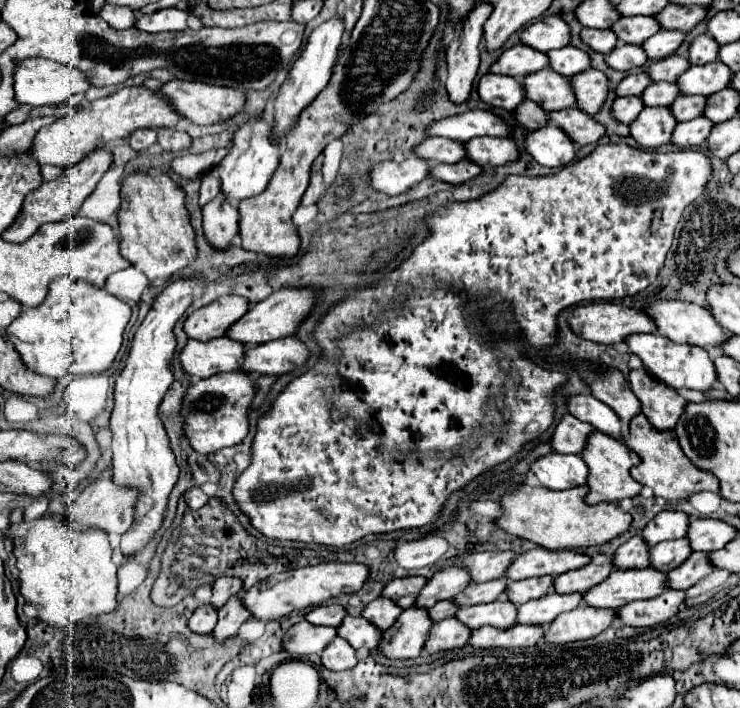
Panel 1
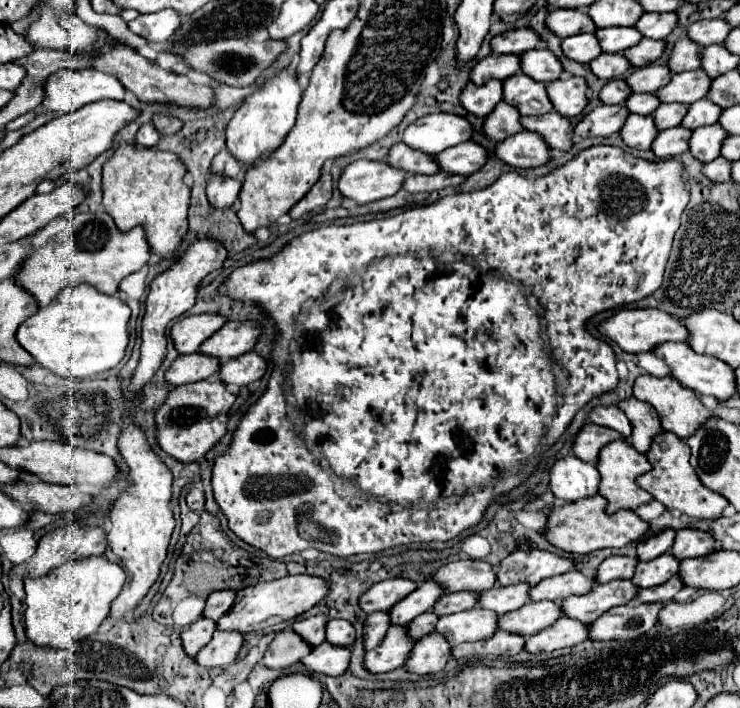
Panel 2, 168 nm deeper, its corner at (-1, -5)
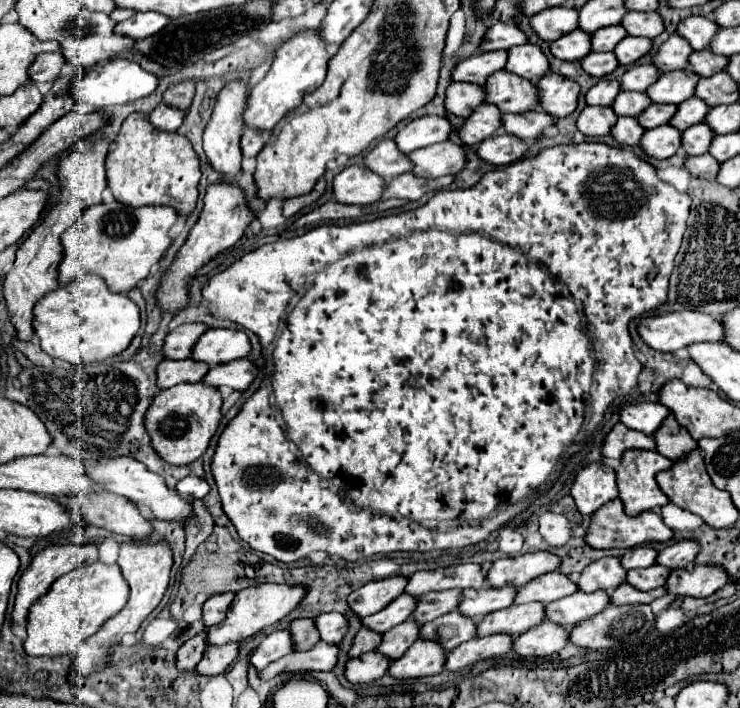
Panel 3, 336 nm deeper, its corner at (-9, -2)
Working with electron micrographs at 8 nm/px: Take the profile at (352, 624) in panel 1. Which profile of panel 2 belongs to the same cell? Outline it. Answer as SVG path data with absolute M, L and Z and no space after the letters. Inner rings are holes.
M334 618L326 620L326 640L330 644L350 648L354 644L354 638L356 638L354 626L348 620L334 620Z

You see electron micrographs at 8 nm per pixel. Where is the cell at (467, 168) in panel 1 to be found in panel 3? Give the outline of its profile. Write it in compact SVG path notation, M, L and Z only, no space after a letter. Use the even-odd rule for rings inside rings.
M404 173L394 177L386 189L382 199L390 199L390 197L400 197L400 199L410 199L410 201L418 201L422 195L426 193L426 179L418 179L412 173Z

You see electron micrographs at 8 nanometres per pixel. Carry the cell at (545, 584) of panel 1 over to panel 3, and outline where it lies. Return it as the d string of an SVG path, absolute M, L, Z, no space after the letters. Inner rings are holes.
M484 587L484 589L466 589L458 609L472 619L480 619L498 609L506 609L514 603L516 587Z

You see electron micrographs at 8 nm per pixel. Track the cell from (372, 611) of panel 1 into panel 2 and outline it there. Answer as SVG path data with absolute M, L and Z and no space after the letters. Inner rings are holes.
M386 612L368 614L364 622L364 650L372 650L374 646L378 646L384 640L388 628L390 628L390 618L386 618Z

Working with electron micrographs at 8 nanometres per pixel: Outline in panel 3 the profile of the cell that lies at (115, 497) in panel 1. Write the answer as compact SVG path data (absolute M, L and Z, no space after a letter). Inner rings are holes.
M66 543L66 545L48 545L44 547L42 551L38 551L30 565L24 569L24 573L20 575L20 581L18 581L18 595L16 595L16 603L14 603L14 613L12 613L12 621L20 621L24 617L28 617L28 609L30 605L48 591L48 587L64 573L76 569L78 565L88 565L88 563L94 563L98 561L98 545L96 543L84 543L84 545L72 545L72 543Z

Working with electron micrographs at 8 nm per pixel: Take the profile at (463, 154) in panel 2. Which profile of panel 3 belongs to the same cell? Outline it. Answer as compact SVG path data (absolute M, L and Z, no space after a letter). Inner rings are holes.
M450 141L412 151L410 159L414 163L412 173L418 177L426 177L426 179L438 179L442 175L456 175L468 163L464 147L450 143Z

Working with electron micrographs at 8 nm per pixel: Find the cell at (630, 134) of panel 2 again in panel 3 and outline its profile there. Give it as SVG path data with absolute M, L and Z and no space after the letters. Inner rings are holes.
M620 117L620 119L616 121L614 129L612 129L614 139L616 139L618 143L622 143L622 145L630 145L630 147L638 145L644 133L646 133L646 129L640 127L638 117Z

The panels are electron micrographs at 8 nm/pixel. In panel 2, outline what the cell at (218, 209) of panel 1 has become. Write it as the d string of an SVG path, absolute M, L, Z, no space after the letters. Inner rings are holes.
M210 174L208 178L208 200L210 204L214 204L216 208L228 208L236 202L238 192L240 192L240 182L228 176L220 176L220 174Z

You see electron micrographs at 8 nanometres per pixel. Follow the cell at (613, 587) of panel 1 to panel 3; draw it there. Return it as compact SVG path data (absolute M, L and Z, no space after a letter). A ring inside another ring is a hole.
M576 591L574 595L568 595L564 599L558 599L554 603L546 605L546 617L560 625L578 625L584 619L590 619L604 611L610 605L610 593L608 591L594 591L584 593Z

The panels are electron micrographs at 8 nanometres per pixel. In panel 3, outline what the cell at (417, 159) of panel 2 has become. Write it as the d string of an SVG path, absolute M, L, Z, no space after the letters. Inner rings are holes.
M386 139L386 141L380 141L376 145L376 149L366 155L364 165L370 171L374 171L390 181L390 179L410 171L410 157L406 153L400 153L398 145L392 143L392 139Z

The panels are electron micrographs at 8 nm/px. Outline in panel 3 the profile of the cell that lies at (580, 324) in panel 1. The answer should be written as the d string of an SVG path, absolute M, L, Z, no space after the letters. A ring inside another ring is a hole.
M674 311L674 313L666 313L666 315L642 317L638 321L636 331L650 349L662 351L662 353L674 353L676 349L682 349L682 347L686 347L690 343L698 343L698 341L722 341L724 339L720 321L710 315L702 315L698 311Z

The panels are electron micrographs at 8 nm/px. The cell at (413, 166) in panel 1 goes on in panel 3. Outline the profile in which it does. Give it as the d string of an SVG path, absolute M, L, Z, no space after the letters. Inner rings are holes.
M350 165L344 171L340 171L334 179L336 201L346 205L378 203L384 187L386 187L386 179L374 175L370 169L362 165Z

